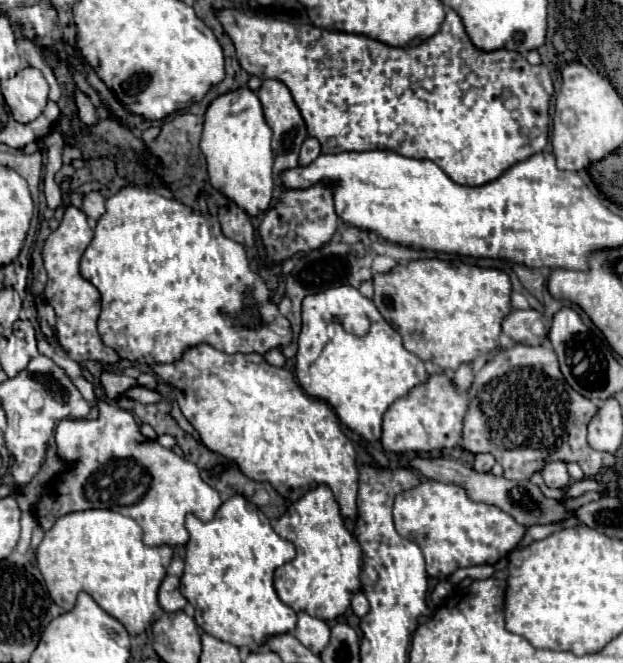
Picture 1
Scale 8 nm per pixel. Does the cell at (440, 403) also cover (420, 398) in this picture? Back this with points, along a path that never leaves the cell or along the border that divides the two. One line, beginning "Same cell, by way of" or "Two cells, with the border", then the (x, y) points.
Same cell, by way of (430, 404)

